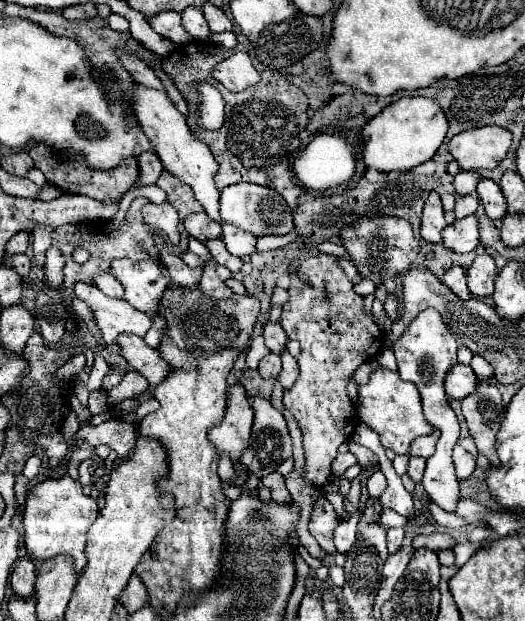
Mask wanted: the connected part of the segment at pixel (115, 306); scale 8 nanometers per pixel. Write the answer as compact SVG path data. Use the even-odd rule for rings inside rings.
M75 282L73 290L75 296L87 302L87 306L97 314L97 324L103 332L105 344L113 344L115 338L123 332L143 338L153 324L151 316L135 310L127 300L109 298L93 284Z

